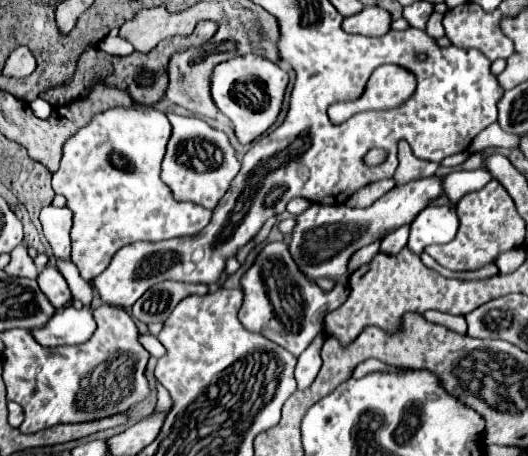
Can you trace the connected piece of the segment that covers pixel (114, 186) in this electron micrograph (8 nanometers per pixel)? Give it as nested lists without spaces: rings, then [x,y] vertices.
[[[131,104],[127,108],[109,108],[91,118],[87,126],[77,130],[63,144],[63,158],[59,172],[53,174],[53,190],[67,198],[67,206],[75,214],[71,230],[71,262],[77,266],[83,280],[91,282],[111,262],[117,250],[131,242],[159,242],[181,236],[199,234],[211,220],[211,210],[193,202],[177,202],[171,190],[161,182],[161,160],[171,136],[167,116],[155,108]]]

